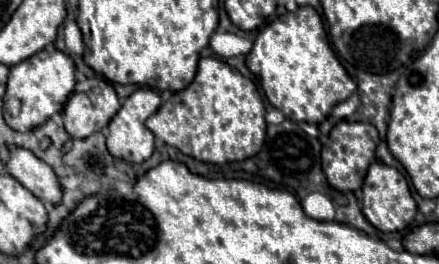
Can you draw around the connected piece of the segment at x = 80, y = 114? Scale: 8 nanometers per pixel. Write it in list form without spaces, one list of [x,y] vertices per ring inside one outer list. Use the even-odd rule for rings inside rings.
[[[101,81],[99,93],[73,93],[63,109],[65,131],[73,139],[85,139],[103,127],[115,117],[121,103],[115,89]]]

